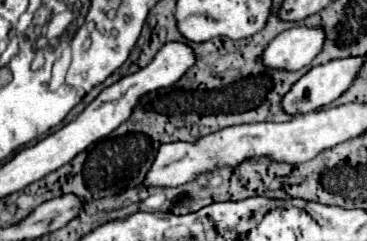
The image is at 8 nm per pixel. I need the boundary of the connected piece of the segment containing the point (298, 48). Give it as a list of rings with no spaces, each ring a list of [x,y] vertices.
[[[294,26],[278,34],[262,52],[262,66],[268,70],[300,70],[308,66],[324,44],[322,28]]]

